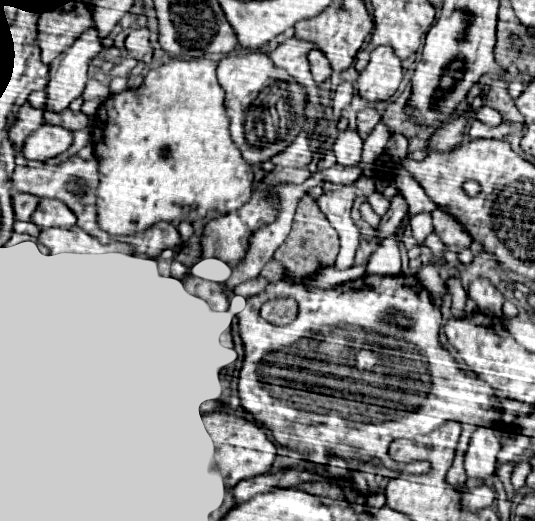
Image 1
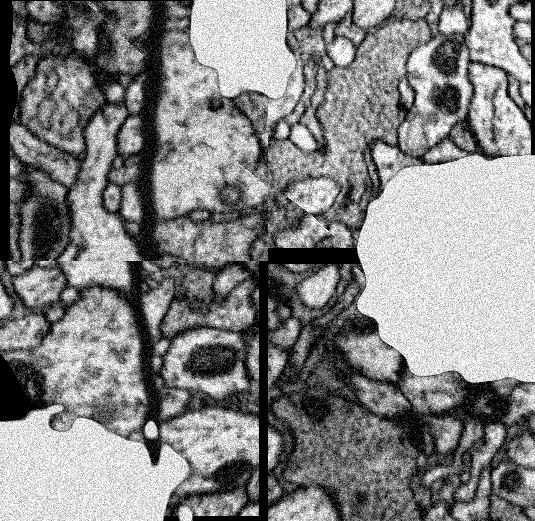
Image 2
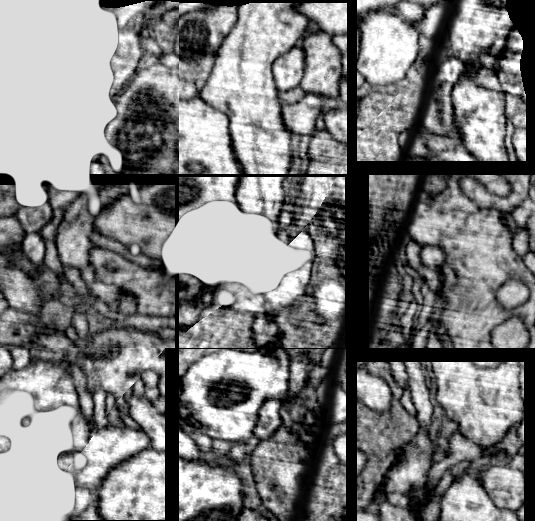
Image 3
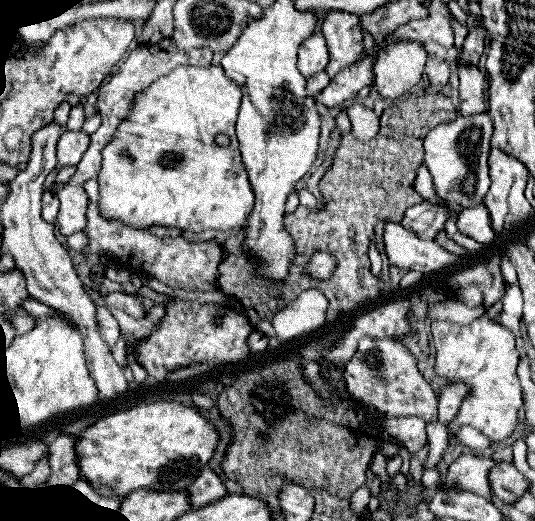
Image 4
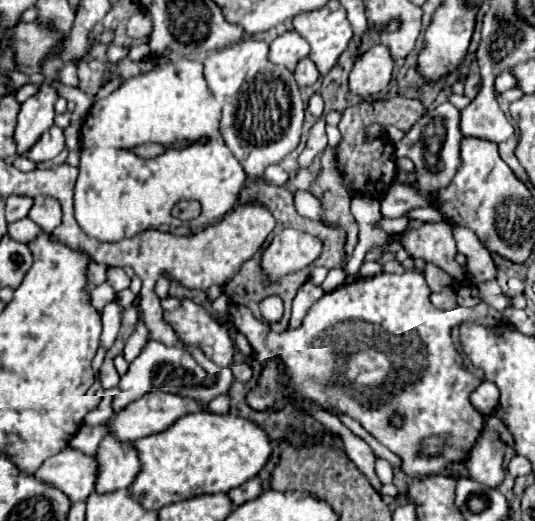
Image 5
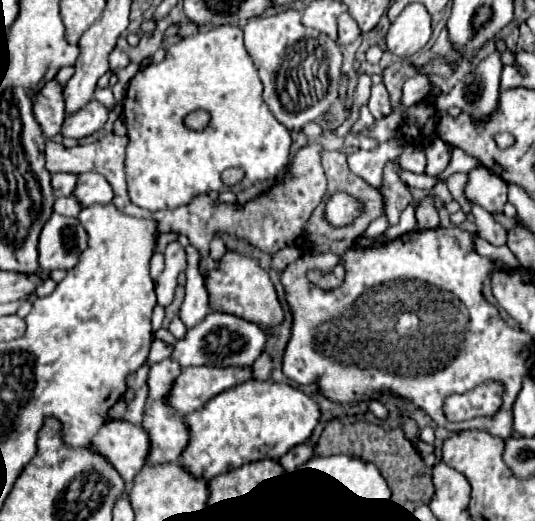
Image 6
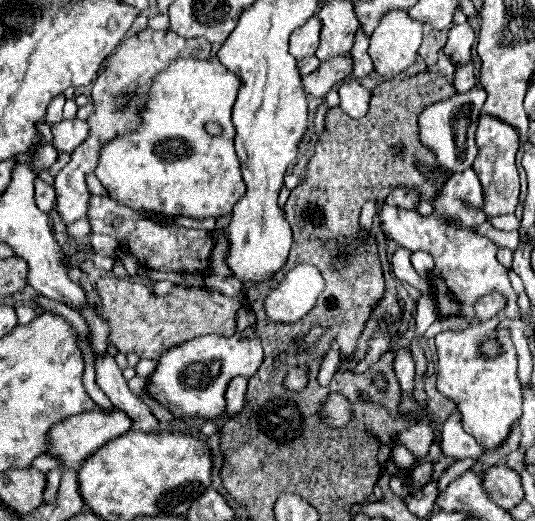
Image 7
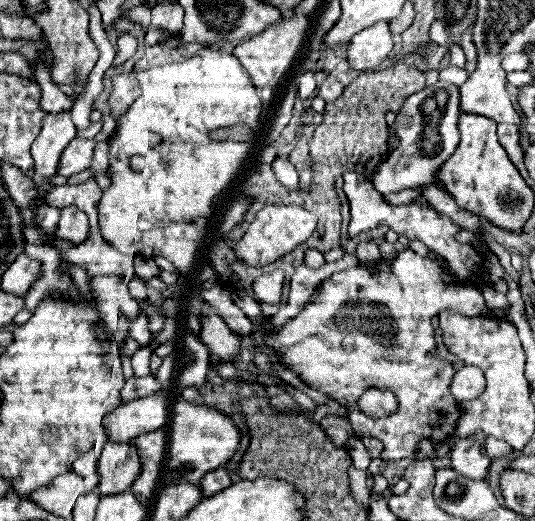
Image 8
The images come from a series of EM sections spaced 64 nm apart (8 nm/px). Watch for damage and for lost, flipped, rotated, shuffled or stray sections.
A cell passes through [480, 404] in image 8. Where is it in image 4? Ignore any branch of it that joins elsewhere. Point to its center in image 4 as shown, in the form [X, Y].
[485, 355]

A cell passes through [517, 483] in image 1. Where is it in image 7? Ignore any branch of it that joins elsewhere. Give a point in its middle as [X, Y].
[457, 445]

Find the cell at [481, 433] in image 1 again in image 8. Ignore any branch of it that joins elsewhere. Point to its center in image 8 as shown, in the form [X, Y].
[469, 459]

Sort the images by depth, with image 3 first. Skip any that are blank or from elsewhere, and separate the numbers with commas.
3, 7, 4, 2, 8, 5, 6, 1

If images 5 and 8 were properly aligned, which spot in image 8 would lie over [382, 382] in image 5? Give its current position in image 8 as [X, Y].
[365, 369]

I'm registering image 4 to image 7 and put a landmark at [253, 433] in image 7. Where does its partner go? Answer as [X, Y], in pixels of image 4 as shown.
[244, 412]

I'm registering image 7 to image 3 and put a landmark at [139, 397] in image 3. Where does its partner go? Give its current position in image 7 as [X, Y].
[120, 380]

